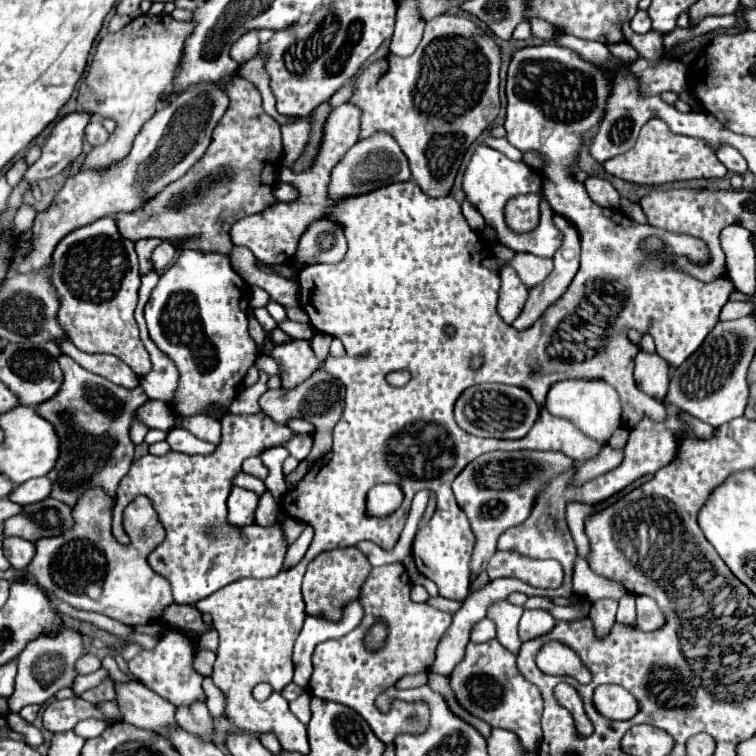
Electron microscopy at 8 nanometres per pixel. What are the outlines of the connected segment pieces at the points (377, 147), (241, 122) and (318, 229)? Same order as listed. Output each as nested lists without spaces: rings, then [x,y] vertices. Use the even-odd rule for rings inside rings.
[[[384,131],[370,135],[366,139],[360,139],[346,157],[334,167],[332,171],[332,183],[330,183],[330,195],[334,199],[350,197],[350,195],[362,195],[368,191],[374,191],[378,187],[392,185],[396,181],[408,181],[410,179],[410,167],[408,159],[398,147],[396,139]]]
[[[236,77],[228,85],[228,97],[230,97],[230,107],[228,107],[226,115],[222,117],[222,121],[218,123],[218,127],[214,129],[208,151],[204,153],[204,157],[198,163],[194,163],[190,167],[190,173],[186,173],[186,177],[180,177],[178,181],[166,185],[166,189],[162,189],[162,193],[152,197],[152,201],[148,201],[146,207],[116,215],[116,225],[118,225],[118,231],[122,233],[122,237],[126,237],[134,243],[140,239],[150,239],[150,237],[178,239],[178,241],[182,241],[182,243],[178,243],[178,249],[182,249],[182,251],[194,249],[194,251],[204,251],[204,253],[230,255],[230,251],[234,247],[230,241],[230,227],[234,225],[234,221],[254,215],[254,213],[262,213],[270,203],[278,201],[272,191],[274,191],[274,185],[278,179],[278,171],[282,167],[282,153],[284,153],[280,125],[270,115],[264,113],[262,97],[260,97],[258,89],[254,87],[254,83],[250,83],[242,77]]]
[[[314,221],[298,243],[294,263],[340,263],[346,255],[346,237],[342,229],[328,221]]]

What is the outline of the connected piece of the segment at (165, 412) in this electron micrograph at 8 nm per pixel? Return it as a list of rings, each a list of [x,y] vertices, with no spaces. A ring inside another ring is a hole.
[[[148,401],[144,407],[138,409],[136,419],[144,421],[150,429],[168,431],[174,427],[174,415],[172,415],[170,407],[162,401]]]

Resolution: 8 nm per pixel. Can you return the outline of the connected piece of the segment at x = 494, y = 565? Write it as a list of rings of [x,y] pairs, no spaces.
[[[496,551],[488,565],[488,577],[518,577],[534,587],[558,587],[562,585],[564,573],[558,561],[532,561],[518,553]]]

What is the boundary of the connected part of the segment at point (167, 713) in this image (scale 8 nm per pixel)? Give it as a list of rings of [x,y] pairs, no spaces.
[[[132,679],[126,683],[116,683],[116,701],[120,703],[122,719],[130,725],[136,725],[140,729],[150,729],[166,737],[166,725],[176,723],[174,711],[176,707],[154,693],[152,689],[146,689],[140,681]]]

